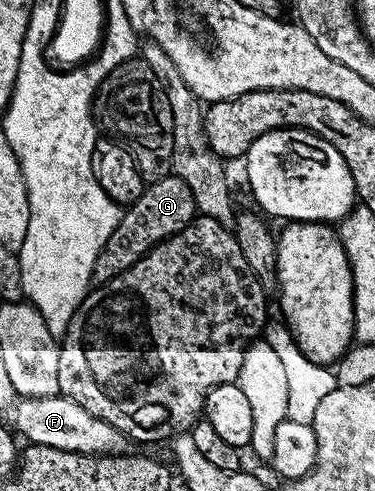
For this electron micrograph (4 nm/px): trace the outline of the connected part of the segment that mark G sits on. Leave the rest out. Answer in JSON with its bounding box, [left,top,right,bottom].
[93,175,198,283]

